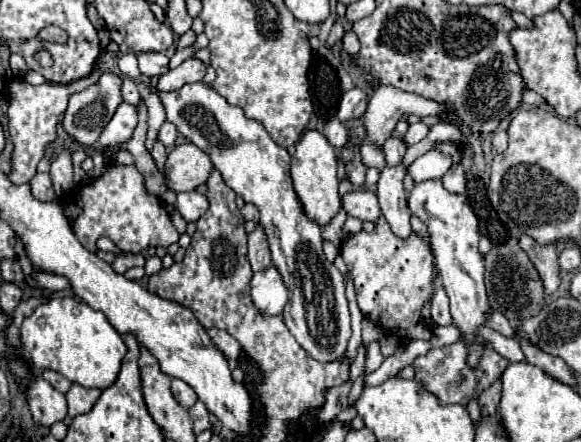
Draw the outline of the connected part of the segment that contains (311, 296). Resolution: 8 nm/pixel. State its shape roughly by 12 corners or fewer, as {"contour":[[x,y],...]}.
{"contour":[[203,82],[159,94],[167,120],[261,212],[291,298],[283,320],[317,362],[351,316],[289,152]]}

